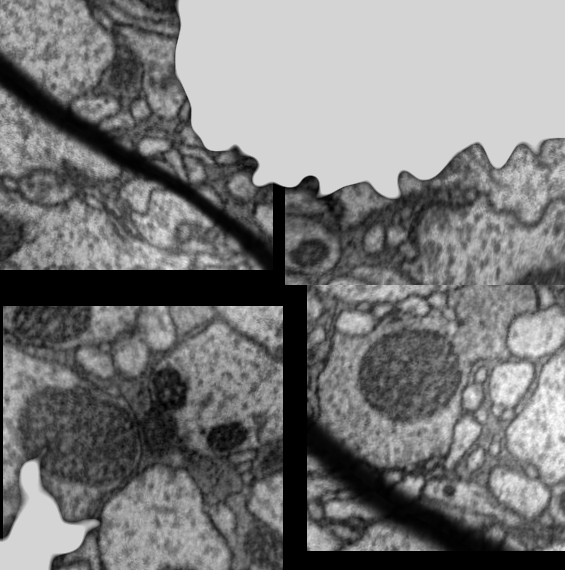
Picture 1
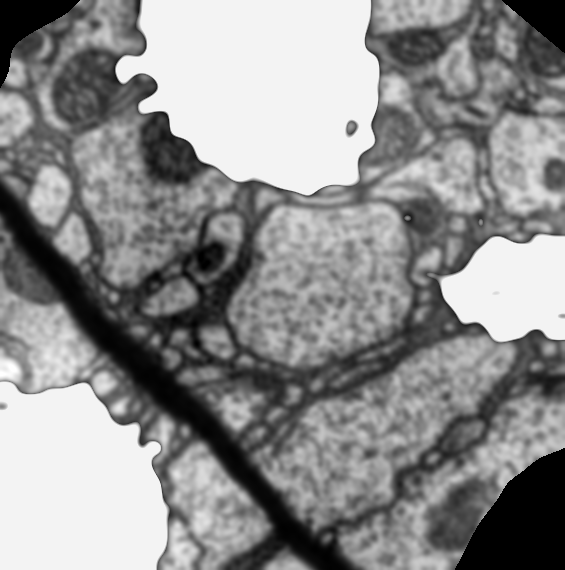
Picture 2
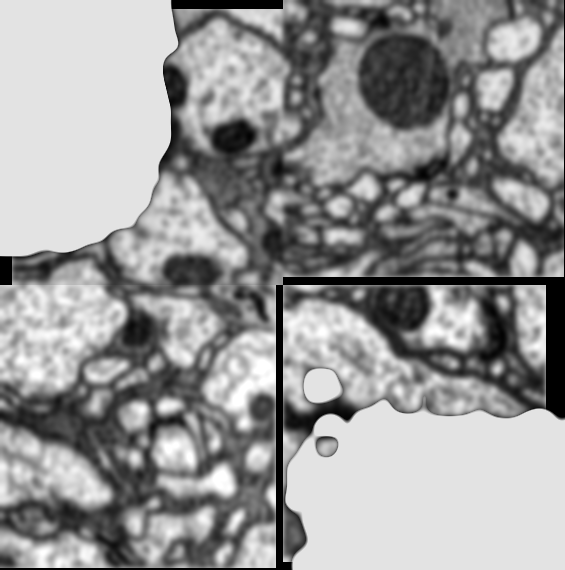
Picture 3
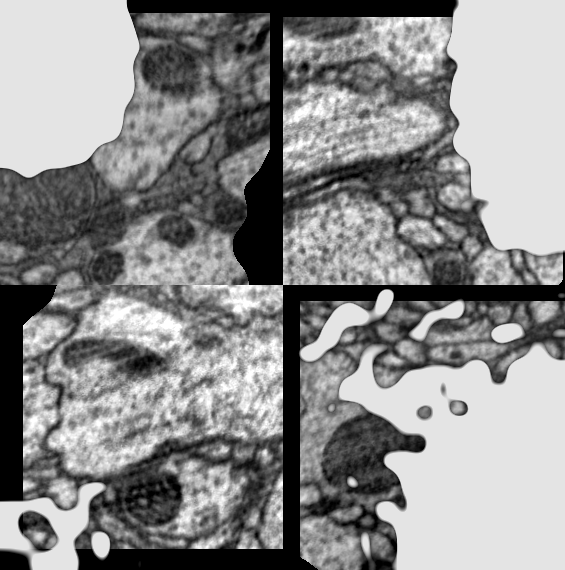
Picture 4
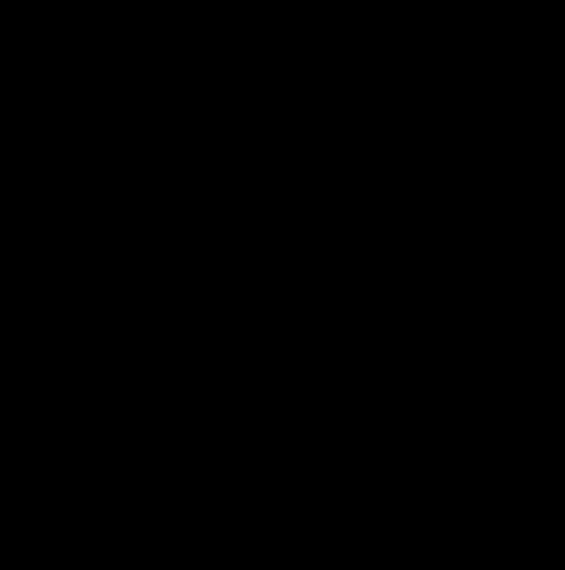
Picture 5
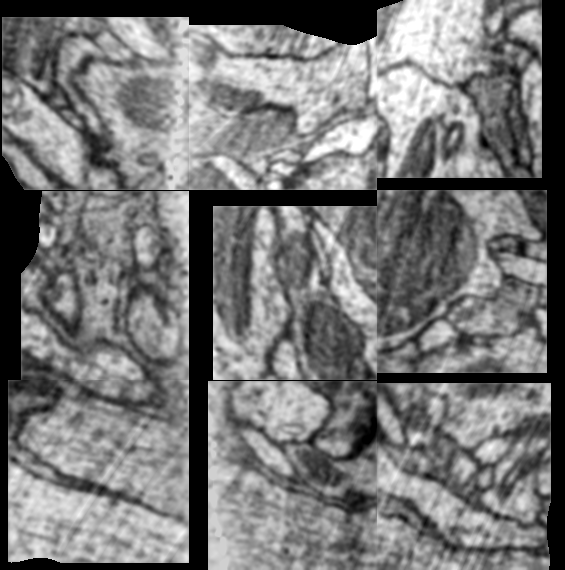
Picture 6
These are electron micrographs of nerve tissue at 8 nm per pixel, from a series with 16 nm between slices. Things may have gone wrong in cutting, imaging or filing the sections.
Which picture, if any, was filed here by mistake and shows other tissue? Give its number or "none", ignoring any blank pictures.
6

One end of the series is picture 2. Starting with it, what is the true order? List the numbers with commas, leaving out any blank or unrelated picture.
2, 4, 3, 1

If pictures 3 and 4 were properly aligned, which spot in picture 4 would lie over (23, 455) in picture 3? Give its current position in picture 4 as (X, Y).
(346, 137)

